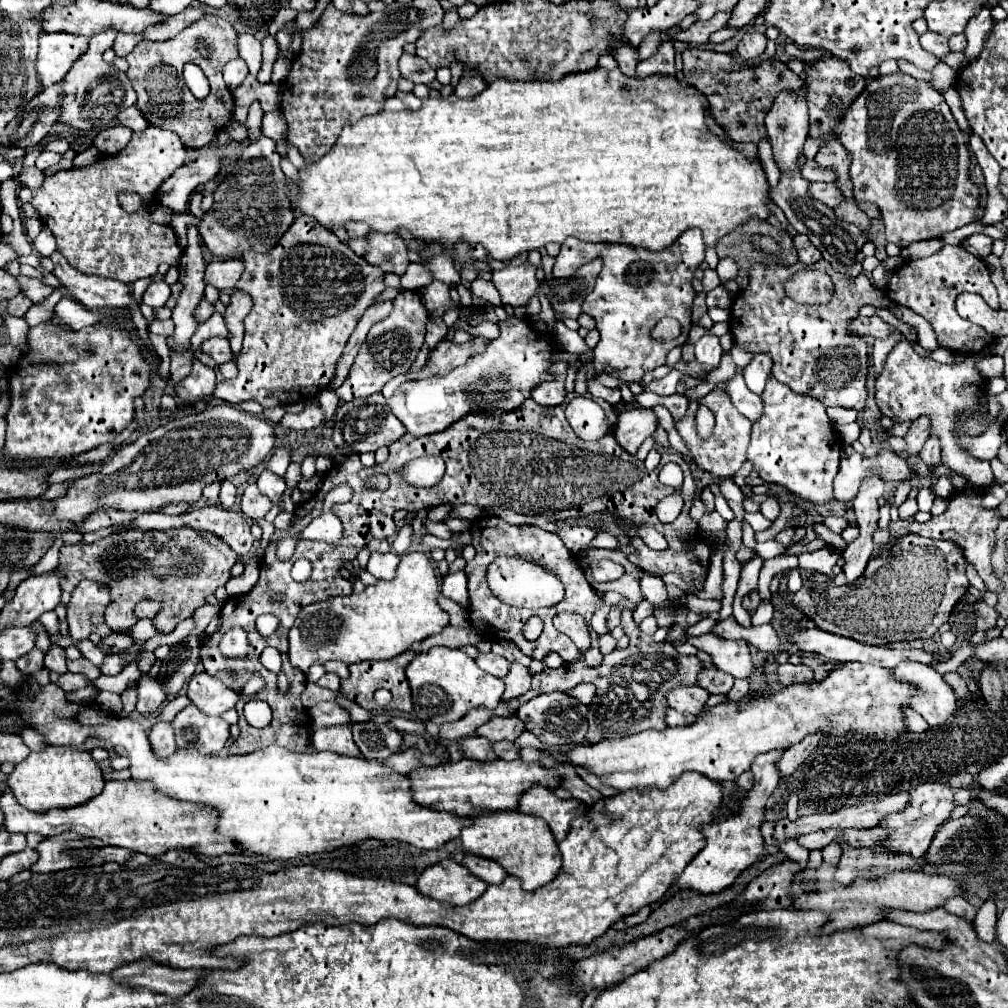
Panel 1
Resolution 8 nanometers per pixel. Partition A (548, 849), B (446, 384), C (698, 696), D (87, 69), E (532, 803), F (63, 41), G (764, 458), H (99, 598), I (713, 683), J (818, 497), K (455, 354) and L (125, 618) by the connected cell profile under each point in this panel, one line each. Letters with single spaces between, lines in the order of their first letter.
A
B
C
D
E
F
G J
H
I
K
L

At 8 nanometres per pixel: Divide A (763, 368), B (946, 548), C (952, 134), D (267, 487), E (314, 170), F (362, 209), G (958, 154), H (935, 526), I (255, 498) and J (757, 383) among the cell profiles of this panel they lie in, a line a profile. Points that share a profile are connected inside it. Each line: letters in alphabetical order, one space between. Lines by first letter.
A J
B
C G
D
E F
H
I

